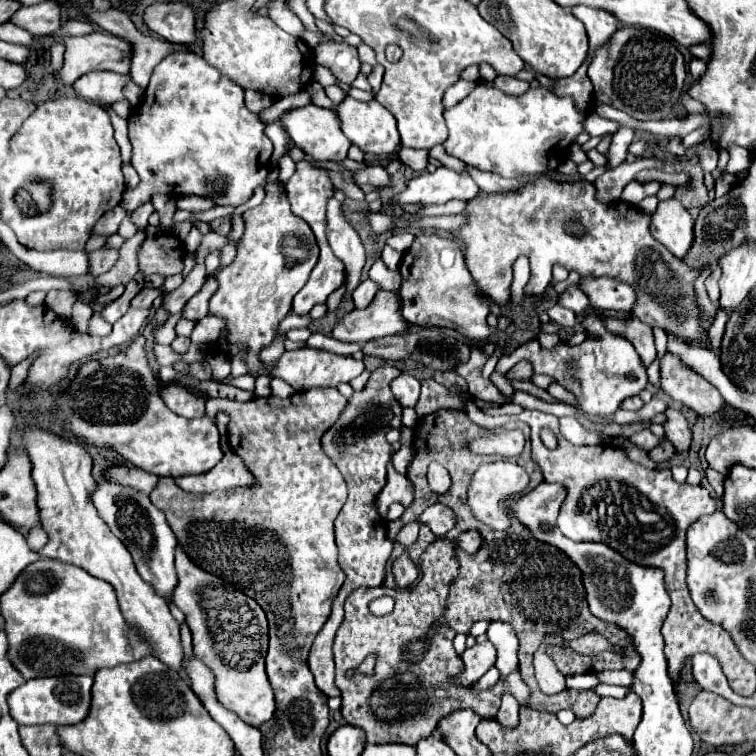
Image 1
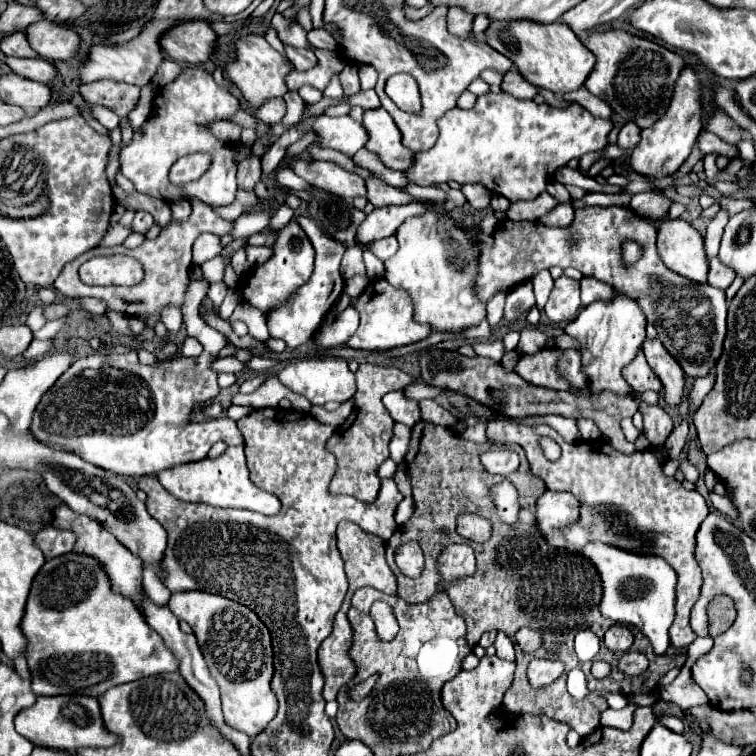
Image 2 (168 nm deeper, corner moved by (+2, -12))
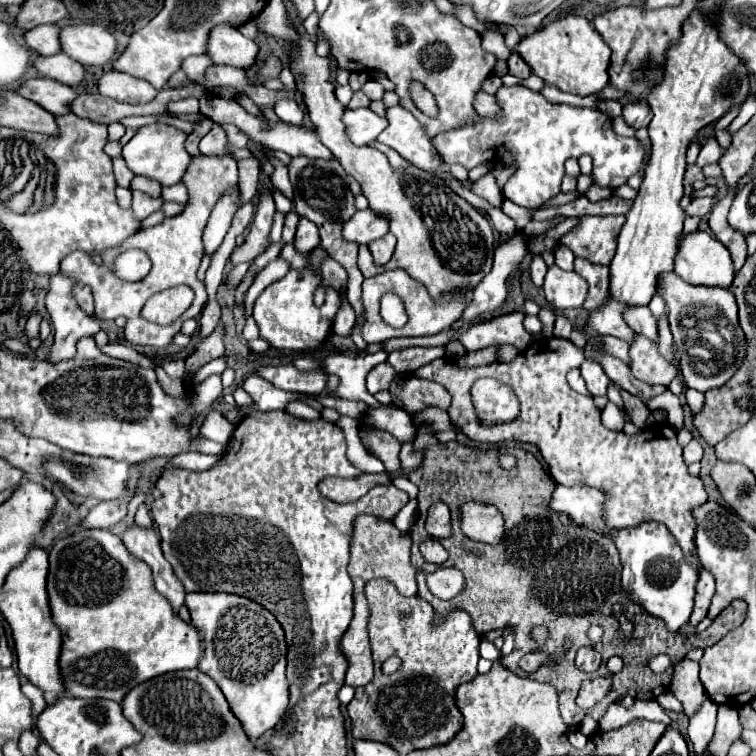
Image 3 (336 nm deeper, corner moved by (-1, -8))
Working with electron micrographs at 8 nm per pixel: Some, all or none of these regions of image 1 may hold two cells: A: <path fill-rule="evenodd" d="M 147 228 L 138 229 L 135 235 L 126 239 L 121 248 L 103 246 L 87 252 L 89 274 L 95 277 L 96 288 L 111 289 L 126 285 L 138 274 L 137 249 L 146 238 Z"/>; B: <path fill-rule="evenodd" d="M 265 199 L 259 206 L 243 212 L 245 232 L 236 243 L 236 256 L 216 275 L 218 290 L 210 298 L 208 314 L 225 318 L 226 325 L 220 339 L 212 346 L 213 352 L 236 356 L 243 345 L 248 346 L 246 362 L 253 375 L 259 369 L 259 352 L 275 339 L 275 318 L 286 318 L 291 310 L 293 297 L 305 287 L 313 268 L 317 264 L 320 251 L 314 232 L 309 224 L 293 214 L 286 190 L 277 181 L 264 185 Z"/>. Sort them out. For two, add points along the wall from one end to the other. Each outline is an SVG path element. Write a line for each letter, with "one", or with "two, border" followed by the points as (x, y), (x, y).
A: two, border (120, 249), (114, 264), (106, 272), (99, 274), (95, 278)
B: one

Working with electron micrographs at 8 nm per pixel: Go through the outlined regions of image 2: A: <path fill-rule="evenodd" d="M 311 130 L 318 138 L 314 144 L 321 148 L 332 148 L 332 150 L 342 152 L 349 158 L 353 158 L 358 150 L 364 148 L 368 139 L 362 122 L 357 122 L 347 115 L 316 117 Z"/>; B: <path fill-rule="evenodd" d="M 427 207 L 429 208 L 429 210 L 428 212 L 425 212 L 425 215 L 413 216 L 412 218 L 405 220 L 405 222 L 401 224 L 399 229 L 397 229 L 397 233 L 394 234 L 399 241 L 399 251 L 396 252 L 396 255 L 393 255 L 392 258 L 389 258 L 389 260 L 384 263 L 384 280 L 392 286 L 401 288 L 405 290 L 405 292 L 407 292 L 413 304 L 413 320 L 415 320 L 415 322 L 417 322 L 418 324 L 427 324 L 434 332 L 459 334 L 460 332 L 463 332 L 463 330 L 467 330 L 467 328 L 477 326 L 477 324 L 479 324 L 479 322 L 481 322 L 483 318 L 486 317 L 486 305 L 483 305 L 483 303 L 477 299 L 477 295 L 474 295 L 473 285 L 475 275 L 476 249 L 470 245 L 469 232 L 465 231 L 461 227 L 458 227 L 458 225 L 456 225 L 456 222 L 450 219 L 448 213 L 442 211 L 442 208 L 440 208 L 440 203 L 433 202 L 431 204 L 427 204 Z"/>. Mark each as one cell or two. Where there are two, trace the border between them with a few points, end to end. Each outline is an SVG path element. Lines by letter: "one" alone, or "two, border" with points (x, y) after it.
A: one
B: one

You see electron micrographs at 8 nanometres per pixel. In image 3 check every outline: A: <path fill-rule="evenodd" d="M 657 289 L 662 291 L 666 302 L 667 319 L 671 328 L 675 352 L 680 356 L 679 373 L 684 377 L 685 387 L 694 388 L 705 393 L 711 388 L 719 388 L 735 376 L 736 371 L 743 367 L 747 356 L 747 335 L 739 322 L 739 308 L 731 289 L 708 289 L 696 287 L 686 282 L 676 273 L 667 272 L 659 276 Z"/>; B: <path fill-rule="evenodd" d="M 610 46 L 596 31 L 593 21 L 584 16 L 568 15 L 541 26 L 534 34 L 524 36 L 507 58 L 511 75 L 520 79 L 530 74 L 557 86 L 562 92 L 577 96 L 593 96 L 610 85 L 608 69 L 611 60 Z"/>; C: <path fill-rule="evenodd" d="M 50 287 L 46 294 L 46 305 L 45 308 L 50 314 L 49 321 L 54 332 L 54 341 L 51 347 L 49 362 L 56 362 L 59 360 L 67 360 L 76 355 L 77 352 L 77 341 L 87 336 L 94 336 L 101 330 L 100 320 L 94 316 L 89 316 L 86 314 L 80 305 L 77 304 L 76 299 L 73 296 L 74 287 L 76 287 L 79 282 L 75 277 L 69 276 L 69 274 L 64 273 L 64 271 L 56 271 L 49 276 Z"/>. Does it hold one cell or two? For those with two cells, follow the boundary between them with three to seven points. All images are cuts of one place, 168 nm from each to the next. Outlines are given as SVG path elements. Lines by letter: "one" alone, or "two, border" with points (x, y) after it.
A: one
B: two, border (512, 51), (517, 52), (533, 72)
C: one

